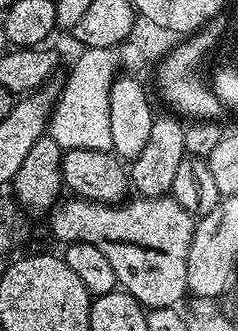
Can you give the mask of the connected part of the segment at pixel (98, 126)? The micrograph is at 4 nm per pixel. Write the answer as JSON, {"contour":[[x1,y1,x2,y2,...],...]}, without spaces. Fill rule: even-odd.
{"contour":[[109,47,84,48,83,54,71,65,71,74,67,82,62,82,61,92,54,109,51,110,50,137,59,144,59,148,68,149,111,149,111,132,109,131,109,91,113,87,121,67,115,64,115,57]]}

